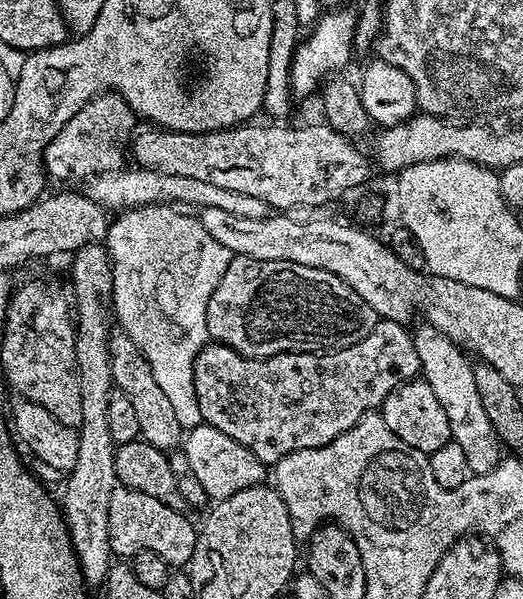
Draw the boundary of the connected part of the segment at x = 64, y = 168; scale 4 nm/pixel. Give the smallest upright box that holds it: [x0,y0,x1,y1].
[43,93,137,181]

